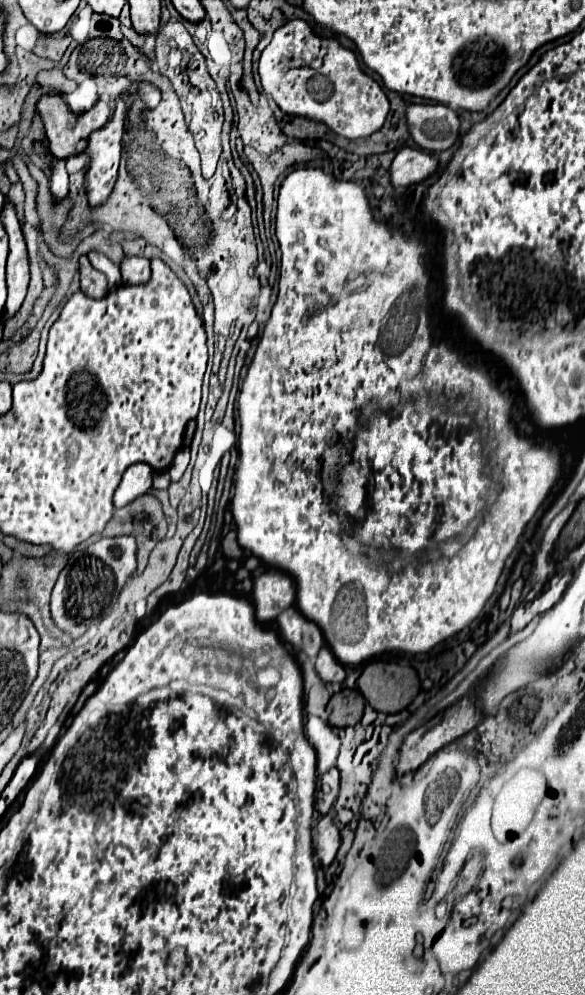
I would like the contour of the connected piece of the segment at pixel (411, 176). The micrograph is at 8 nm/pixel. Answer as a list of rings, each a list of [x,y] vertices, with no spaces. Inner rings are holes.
[[[403,146],[393,164],[391,164],[391,184],[397,186],[409,186],[413,182],[419,182],[423,178],[427,178],[431,172],[435,172],[437,162],[423,150],[411,148],[411,146]]]

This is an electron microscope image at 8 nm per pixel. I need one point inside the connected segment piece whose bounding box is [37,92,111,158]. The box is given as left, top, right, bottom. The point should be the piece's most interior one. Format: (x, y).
(66, 131)

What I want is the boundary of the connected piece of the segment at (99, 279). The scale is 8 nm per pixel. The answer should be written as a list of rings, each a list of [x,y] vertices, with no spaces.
[[[87,256],[79,258],[79,274],[81,274],[81,290],[91,298],[103,298],[107,294],[107,278],[99,270],[95,270]]]

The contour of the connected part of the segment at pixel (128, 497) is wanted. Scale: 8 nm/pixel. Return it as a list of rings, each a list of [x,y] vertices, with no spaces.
[[[137,462],[137,464],[129,466],[123,474],[123,480],[121,480],[115,496],[113,496],[115,508],[127,506],[133,500],[137,500],[139,496],[143,496],[147,490],[151,490],[151,478],[153,478],[153,470],[149,464]]]

